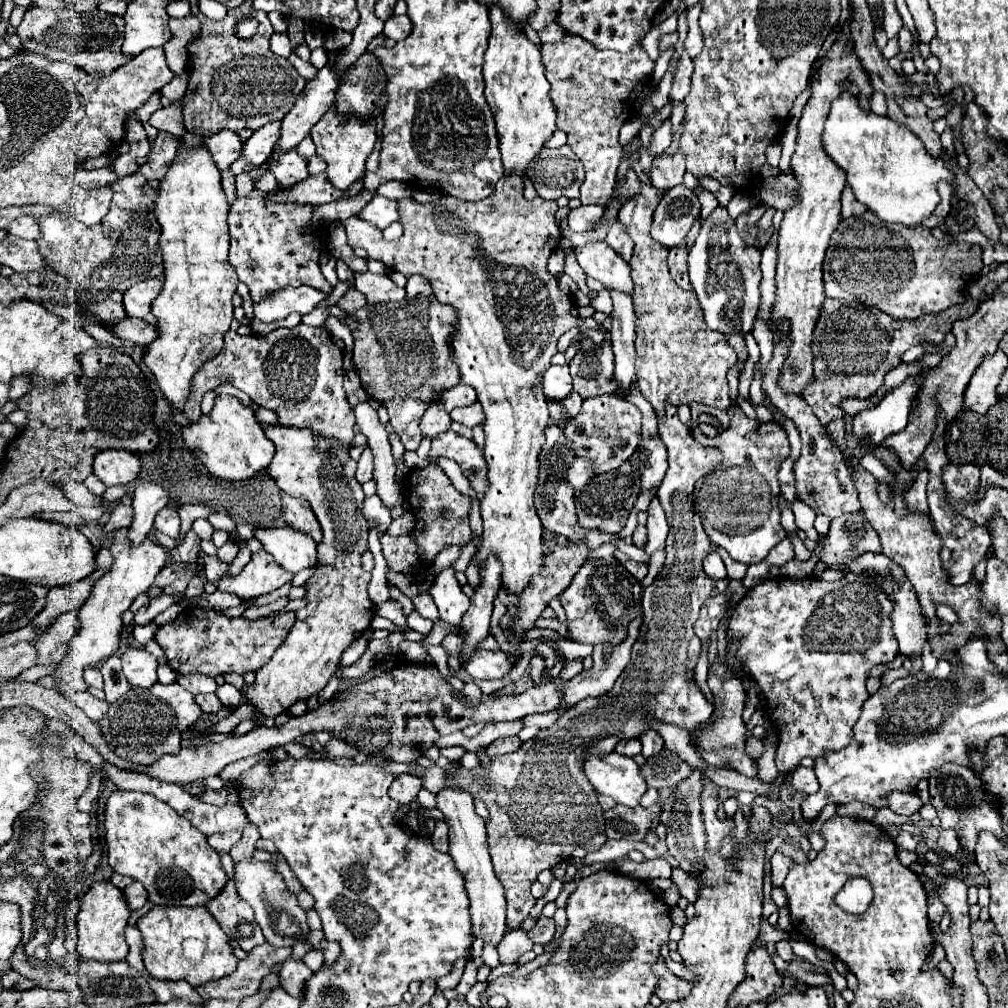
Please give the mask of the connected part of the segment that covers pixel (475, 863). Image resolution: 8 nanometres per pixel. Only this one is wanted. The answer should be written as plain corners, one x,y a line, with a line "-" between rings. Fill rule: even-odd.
444,788
438,792
438,810
442,810
442,814
446,816
446,824
450,828
450,856
454,858
456,868
464,874
466,880
472,914
472,934
484,940
484,944
498,946
498,942
506,934
506,900
504,888
496,878
488,856
484,820
474,812
474,798
470,796
470,792
458,788

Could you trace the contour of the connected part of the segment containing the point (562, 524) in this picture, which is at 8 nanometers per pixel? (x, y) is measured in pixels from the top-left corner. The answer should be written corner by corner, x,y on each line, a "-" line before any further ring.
548,426
546,428
546,442
542,446
542,454
538,456
538,484
536,484
536,496
534,496
534,502
536,502
536,510
538,510
538,516
542,520
542,526
556,532
556,534
562,534
566,536
568,540
586,540
588,546
592,550
598,548
605,542
616,542
617,549
621,550
630,559
648,564
650,556
648,556
643,550
637,548
634,545
628,545
624,539
620,539
617,534
606,534
598,532
598,530
582,530
578,524
576,524
576,512
574,512
574,490
570,490
570,486
566,486
566,468
570,468
570,462
574,462
574,444
564,436
564,432
558,428
558,426

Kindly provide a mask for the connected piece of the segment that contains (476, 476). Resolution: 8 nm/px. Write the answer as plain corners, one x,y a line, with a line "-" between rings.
452,430
436,436
432,440
432,450
430,456
444,456
450,460
456,460
458,466
462,468
462,472
466,474
466,478
470,480
472,488
480,494
486,492
486,486
490,484
486,474
488,474
488,466
484,460
482,450
474,444
474,440
468,440

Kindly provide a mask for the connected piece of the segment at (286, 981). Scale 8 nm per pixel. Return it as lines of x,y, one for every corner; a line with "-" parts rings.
286,960
280,970
280,986
302,1002
302,982
306,982
310,974
310,968
306,968
302,960

